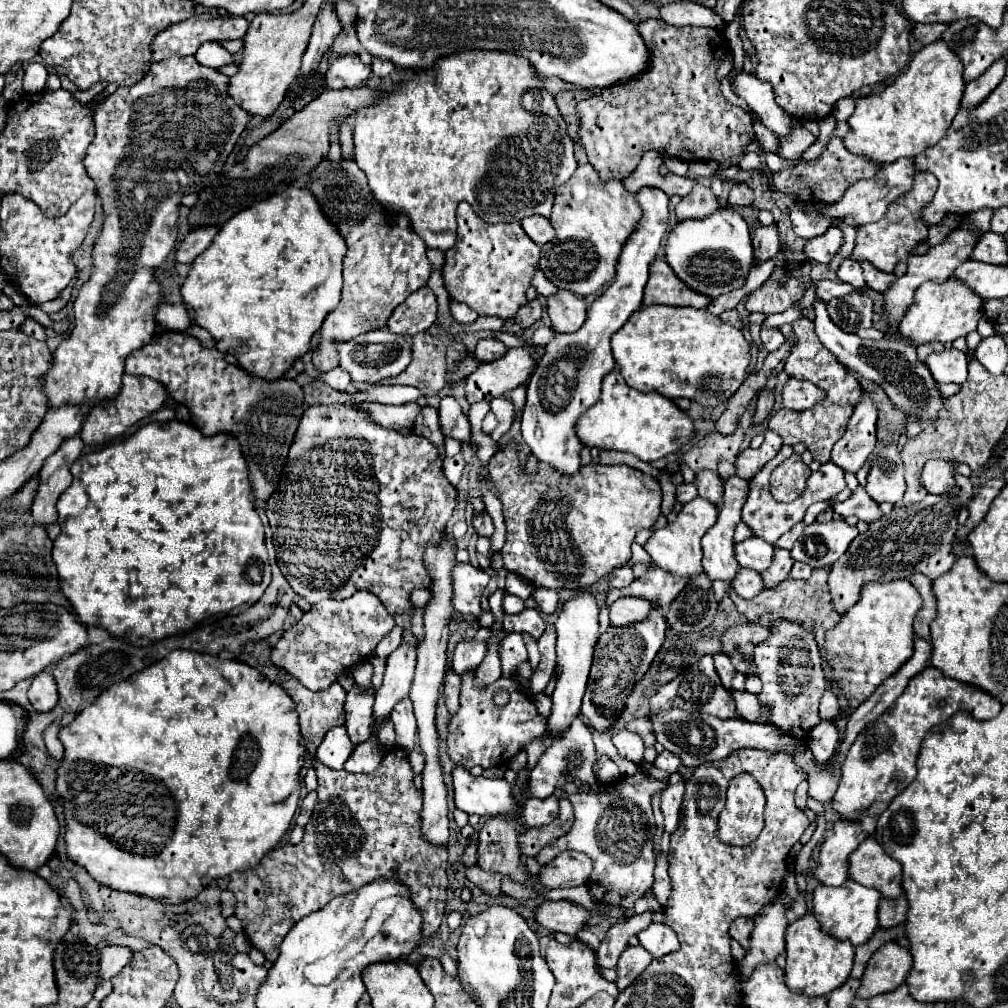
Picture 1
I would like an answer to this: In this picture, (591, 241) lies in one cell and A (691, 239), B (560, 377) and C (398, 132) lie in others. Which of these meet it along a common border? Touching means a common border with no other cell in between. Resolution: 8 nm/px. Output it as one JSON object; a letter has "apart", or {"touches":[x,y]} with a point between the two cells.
{"A":"apart","B":{"touches":[623,247]},"C":{"touches":[559,187]}}

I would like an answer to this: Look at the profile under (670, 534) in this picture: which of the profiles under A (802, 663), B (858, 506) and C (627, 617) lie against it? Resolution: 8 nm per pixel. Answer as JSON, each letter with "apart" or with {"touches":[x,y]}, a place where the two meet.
{"A":"apart","B":"apart","C":"apart"}

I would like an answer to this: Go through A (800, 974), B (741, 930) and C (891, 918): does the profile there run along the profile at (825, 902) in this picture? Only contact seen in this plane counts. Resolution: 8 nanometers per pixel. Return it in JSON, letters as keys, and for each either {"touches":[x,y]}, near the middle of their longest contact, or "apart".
{"A":{"touches":[830,933]},"B":"apart","C":{"touches":[877,912]}}

